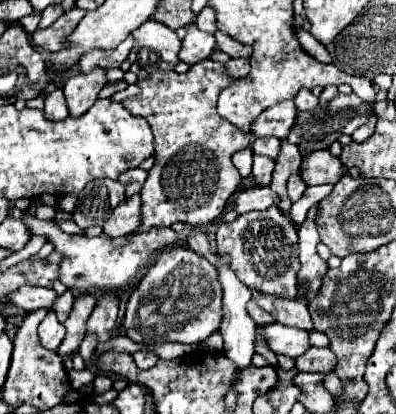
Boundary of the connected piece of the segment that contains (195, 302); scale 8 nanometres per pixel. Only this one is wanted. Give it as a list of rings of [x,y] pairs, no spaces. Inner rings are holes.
[[[172,247],[156,259],[156,263],[144,275],[140,285],[130,293],[124,315],[128,337],[138,343],[164,343],[164,341],[190,345],[202,343],[214,331],[218,331],[220,323],[222,323],[222,285],[218,283],[218,271],[210,263],[206,263],[202,255],[188,247]]]

